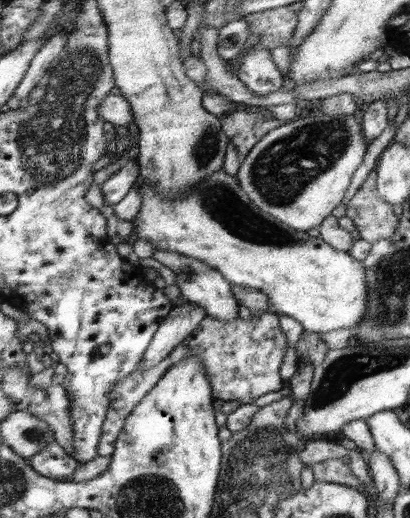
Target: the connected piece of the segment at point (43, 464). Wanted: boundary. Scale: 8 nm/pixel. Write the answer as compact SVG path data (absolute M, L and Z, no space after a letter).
M53 440L52 444L47 445L40 453L31 457L31 460L32 466L37 471L40 471L42 475L46 475L57 481L68 481L80 466L80 462L72 455L69 455L64 447L56 440Z

